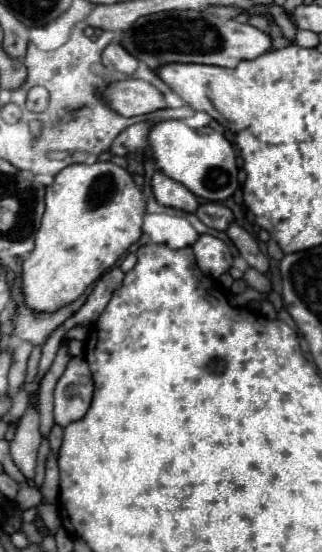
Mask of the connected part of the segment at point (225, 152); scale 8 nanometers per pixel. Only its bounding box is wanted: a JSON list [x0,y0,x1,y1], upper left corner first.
[147,119,237,201]

